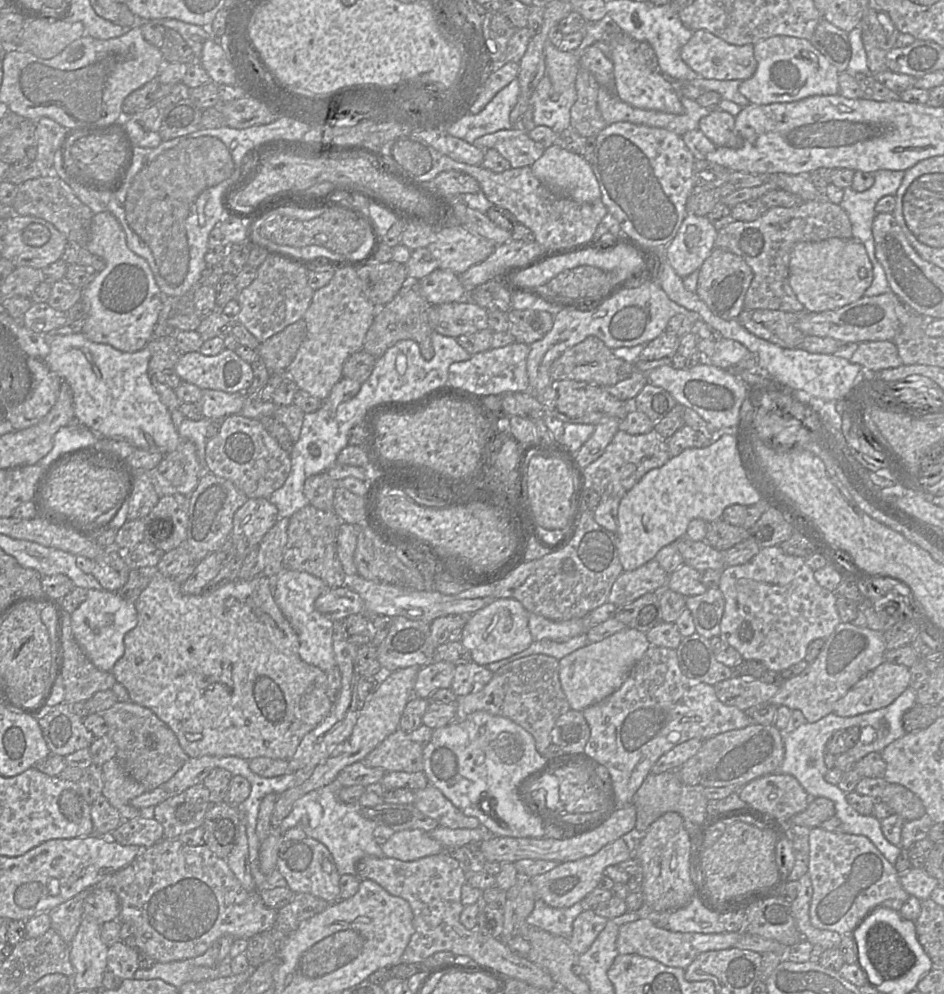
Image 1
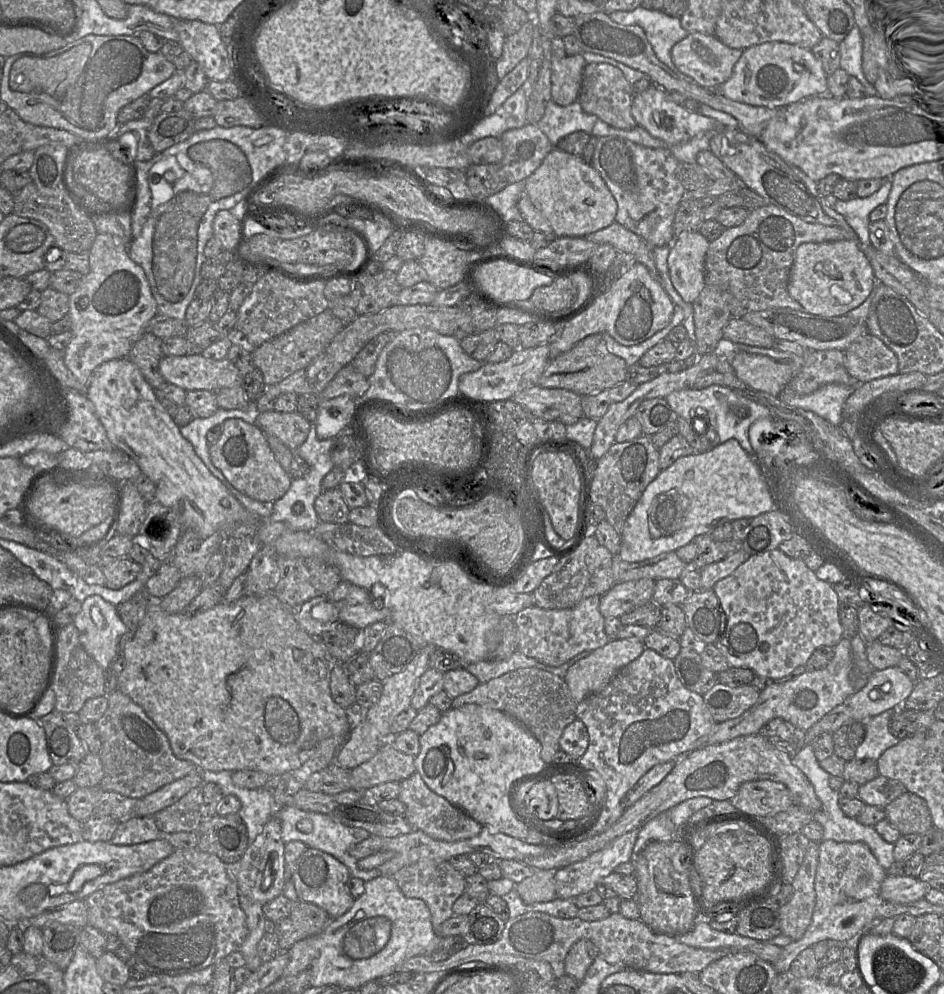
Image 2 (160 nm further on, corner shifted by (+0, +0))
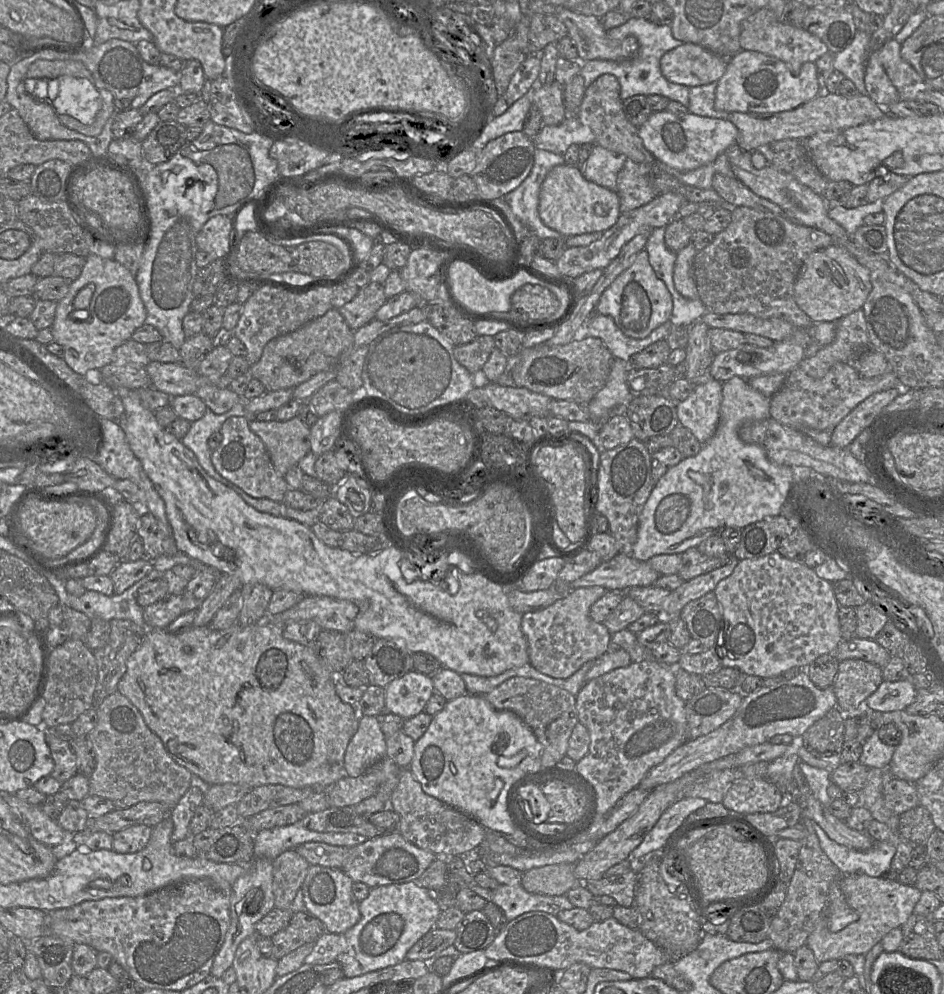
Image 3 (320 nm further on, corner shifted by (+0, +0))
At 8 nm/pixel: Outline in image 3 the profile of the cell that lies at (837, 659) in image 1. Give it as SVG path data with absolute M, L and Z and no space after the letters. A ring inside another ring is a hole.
M806 670L772 686L762 687L743 697L735 714L714 731L694 740L687 740L660 764L653 767L640 781L638 788L651 791L662 784L677 780L701 765L736 753L746 747L763 744L780 734L802 738L808 728L831 709L837 707L833 687L818 688L810 680Z

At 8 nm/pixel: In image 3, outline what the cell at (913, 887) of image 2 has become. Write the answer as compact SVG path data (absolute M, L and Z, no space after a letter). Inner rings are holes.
M864 873L842 875L839 887L848 905L859 918L841 931L831 932L826 916L820 916L806 941L806 946L812 950L818 964L828 960L841 960L848 954L866 955L887 933L907 921L922 894L915 886L904 885L884 877L871 877Z

